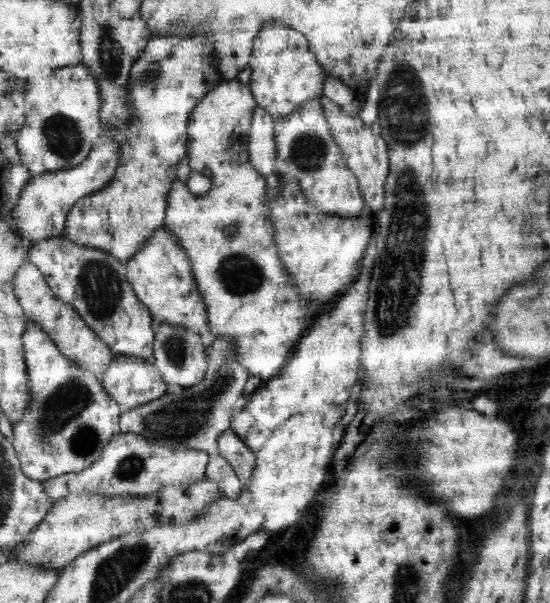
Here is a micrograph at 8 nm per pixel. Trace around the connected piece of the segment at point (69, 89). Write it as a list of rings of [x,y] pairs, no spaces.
[[[81,61],[71,69],[59,69],[49,79],[33,79],[27,83],[26,117],[16,139],[22,162],[32,176],[79,165],[90,154],[94,143],[103,135],[101,126],[101,92],[95,74]]]

